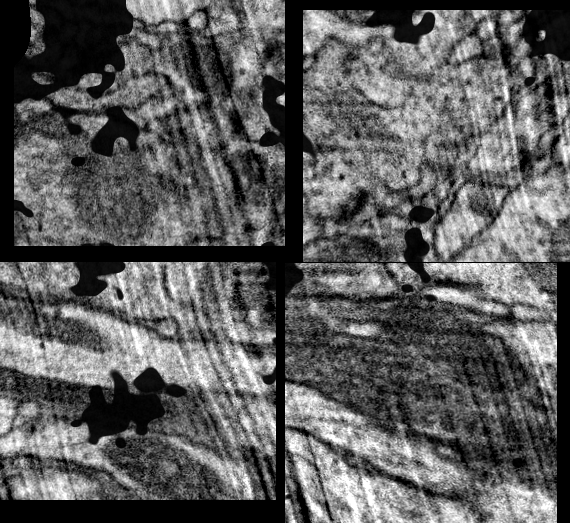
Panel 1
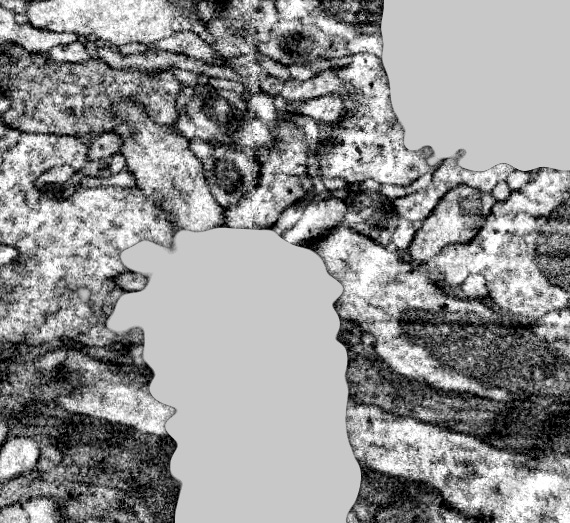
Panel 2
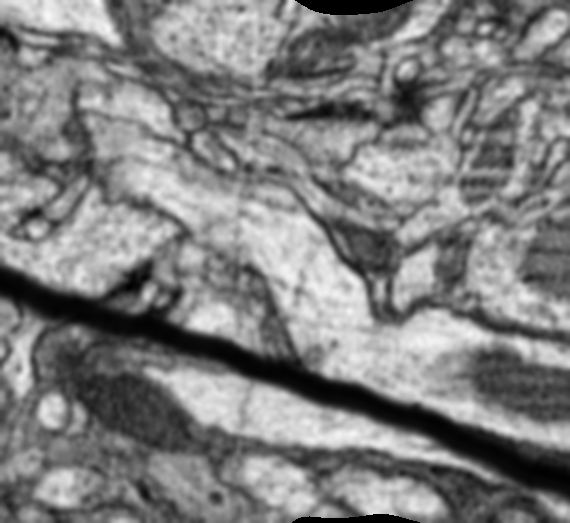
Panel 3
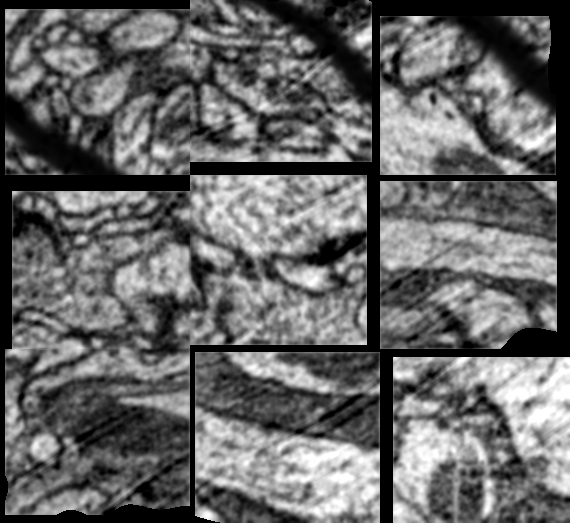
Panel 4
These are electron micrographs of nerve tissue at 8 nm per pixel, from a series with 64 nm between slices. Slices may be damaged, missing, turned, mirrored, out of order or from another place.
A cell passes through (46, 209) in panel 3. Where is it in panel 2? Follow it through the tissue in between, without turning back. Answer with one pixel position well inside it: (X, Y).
(106, 145)

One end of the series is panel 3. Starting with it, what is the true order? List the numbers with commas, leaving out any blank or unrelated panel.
3, 4, 2, 1

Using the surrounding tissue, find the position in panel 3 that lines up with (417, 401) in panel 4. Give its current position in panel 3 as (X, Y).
(197, 245)

